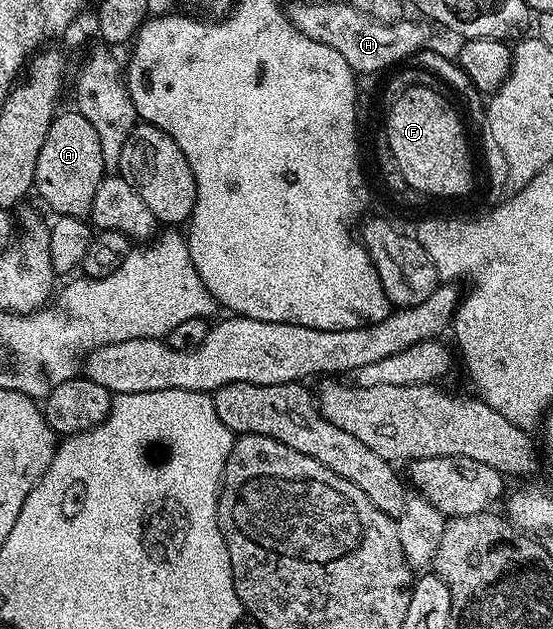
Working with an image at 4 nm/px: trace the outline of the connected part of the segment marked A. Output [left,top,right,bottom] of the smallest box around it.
[35,111,106,218]

